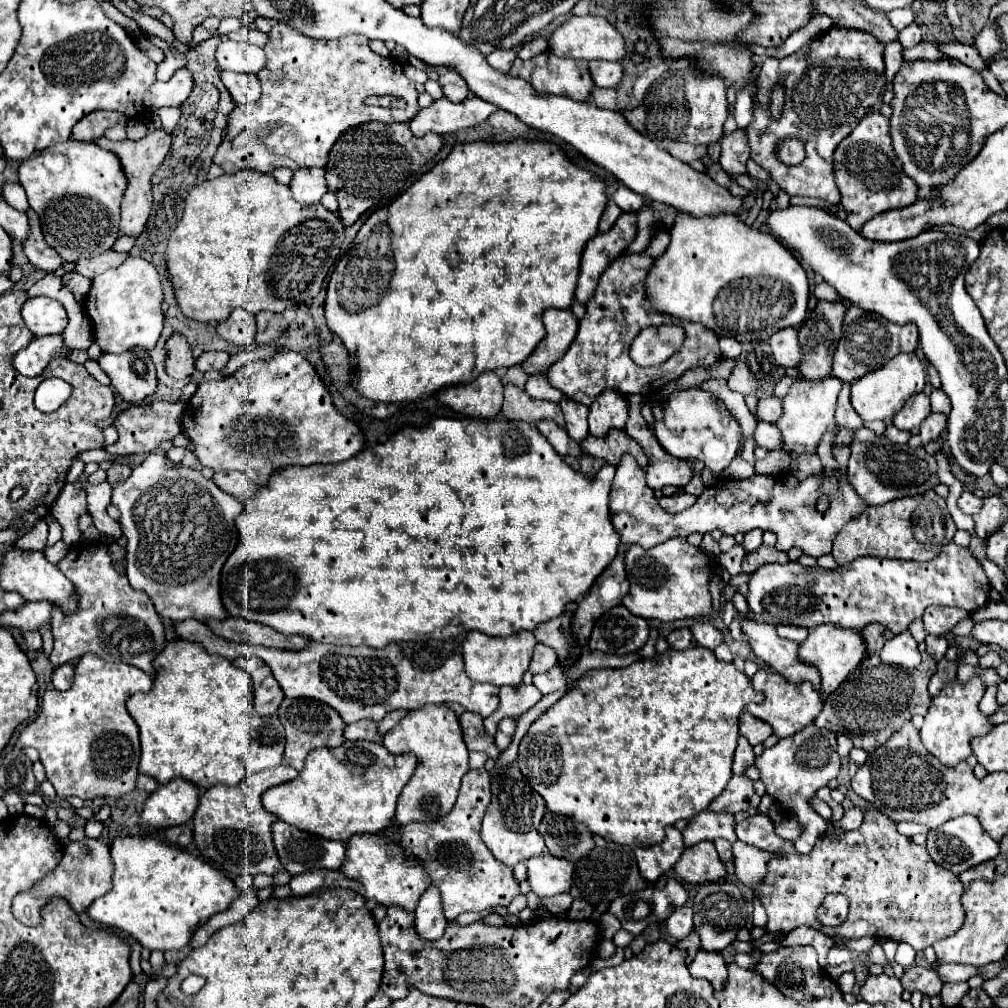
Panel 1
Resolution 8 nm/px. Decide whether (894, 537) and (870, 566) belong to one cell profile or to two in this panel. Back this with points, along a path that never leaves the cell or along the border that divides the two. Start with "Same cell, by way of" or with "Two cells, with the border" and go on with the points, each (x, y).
Two cells, with the border (838, 567), (845, 566), (857, 558), (865, 556), (927, 562), (933, 560), (942, 551), (942, 548), (946, 547), (946, 544), (951, 544), (953, 541)

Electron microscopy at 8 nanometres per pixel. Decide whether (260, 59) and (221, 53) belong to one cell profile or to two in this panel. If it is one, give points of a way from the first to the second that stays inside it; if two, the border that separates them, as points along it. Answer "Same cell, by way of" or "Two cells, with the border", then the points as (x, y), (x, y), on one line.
Same cell, by way of (241, 63), (225, 51)

